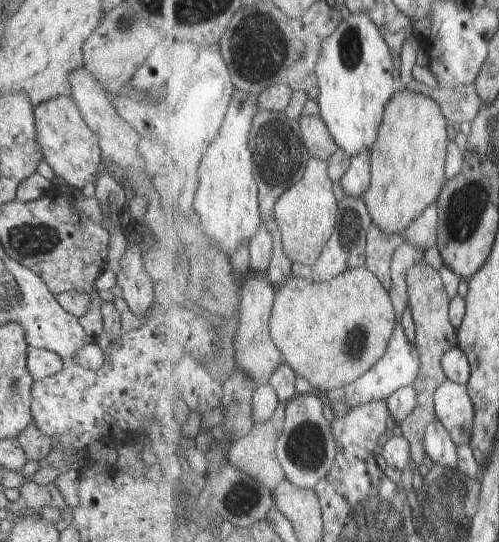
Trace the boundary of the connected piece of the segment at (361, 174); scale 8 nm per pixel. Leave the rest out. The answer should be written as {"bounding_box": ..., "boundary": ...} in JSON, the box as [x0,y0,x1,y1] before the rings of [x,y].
{"bounding_box":[341,151,373,197],"boundary":[[[372,151],[353,158],[350,172],[341,180],[347,196],[362,197],[368,194],[373,185]]]}

